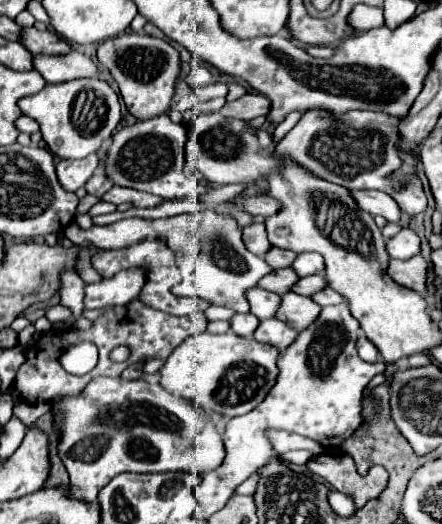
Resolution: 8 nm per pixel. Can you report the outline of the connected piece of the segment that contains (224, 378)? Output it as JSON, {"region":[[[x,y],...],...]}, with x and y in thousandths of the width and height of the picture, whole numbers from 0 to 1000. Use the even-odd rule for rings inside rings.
{"region":[[[525,632],[507,639],[452,635],[425,643],[389,670],[362,708],[362,731],[385,750],[434,761],[466,788],[484,784],[507,796],[534,796],[570,784],[611,750],[629,719],[629,677],[624,662],[538,643]]]}

